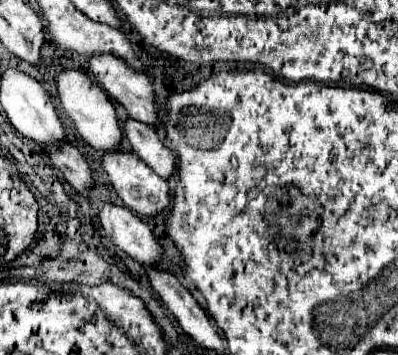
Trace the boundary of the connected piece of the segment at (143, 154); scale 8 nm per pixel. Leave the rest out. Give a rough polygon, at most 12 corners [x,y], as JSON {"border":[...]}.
{"border":[[126,118],[124,136],[154,172],[168,178],[174,154],[156,130]]}

